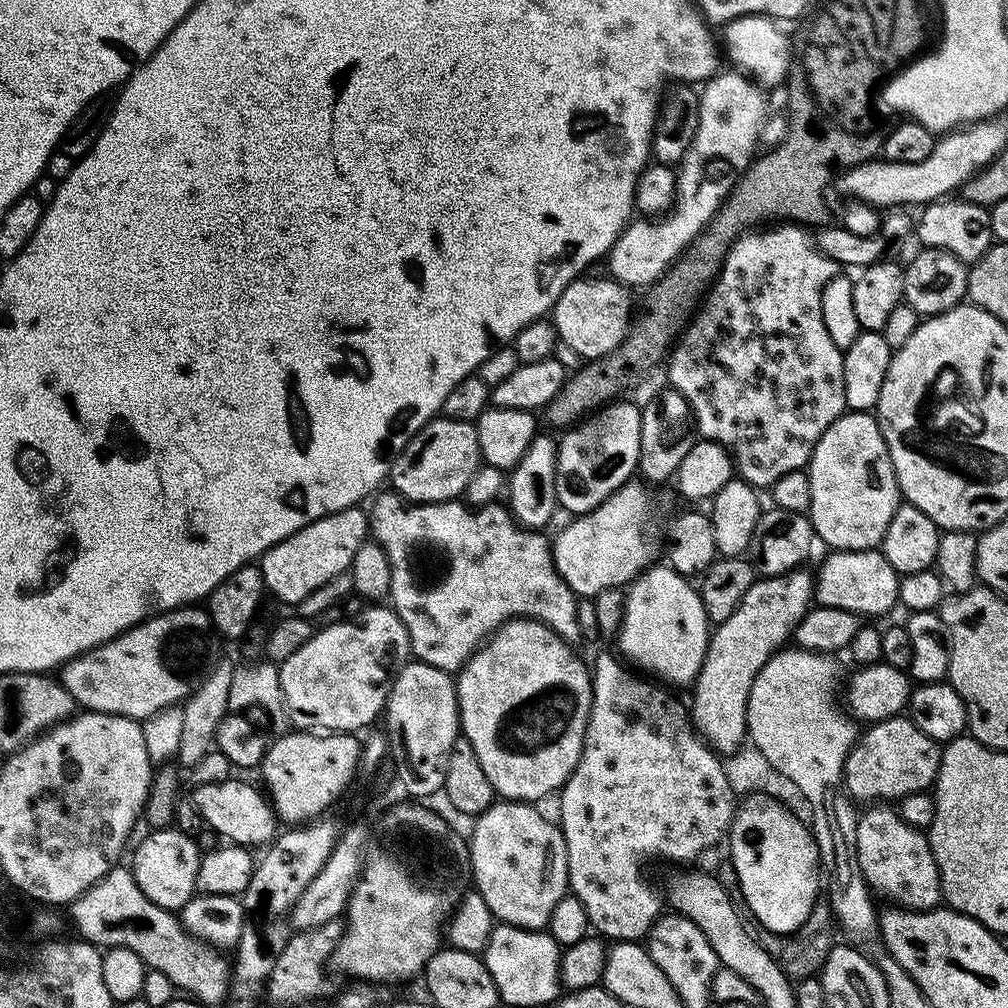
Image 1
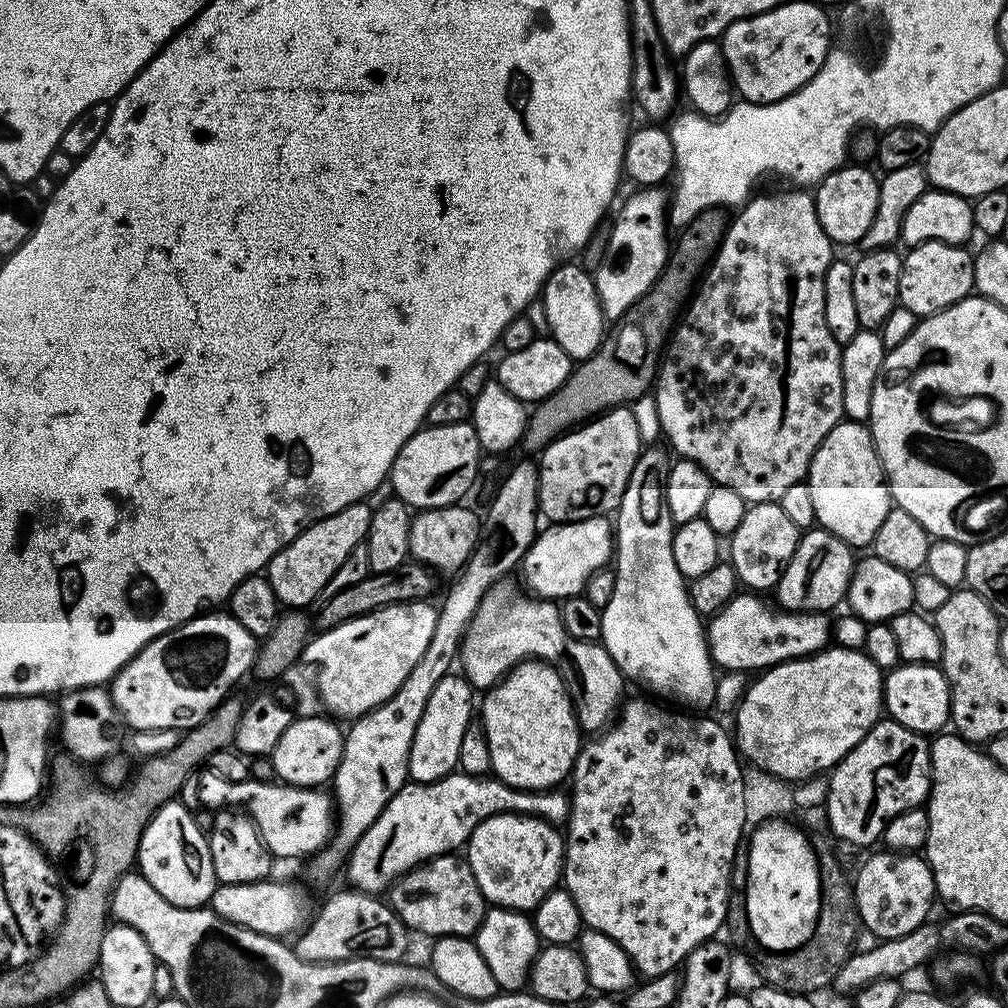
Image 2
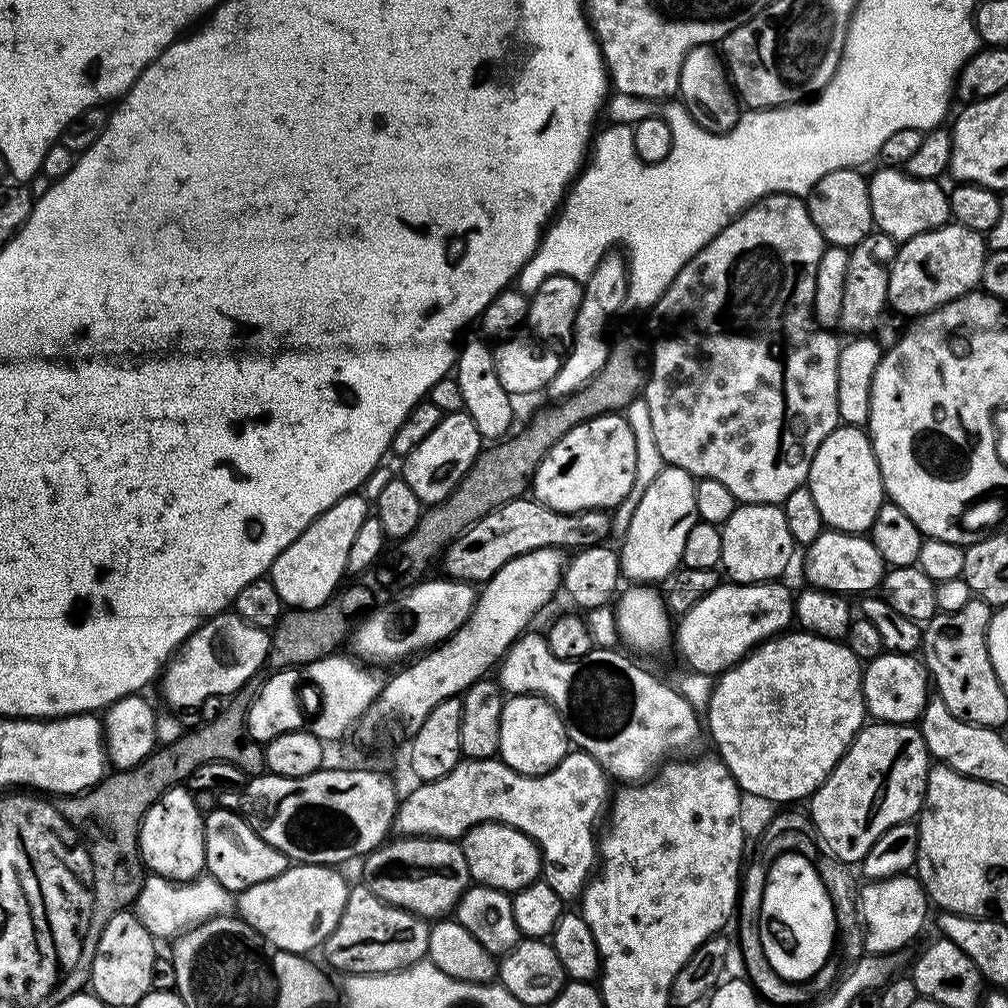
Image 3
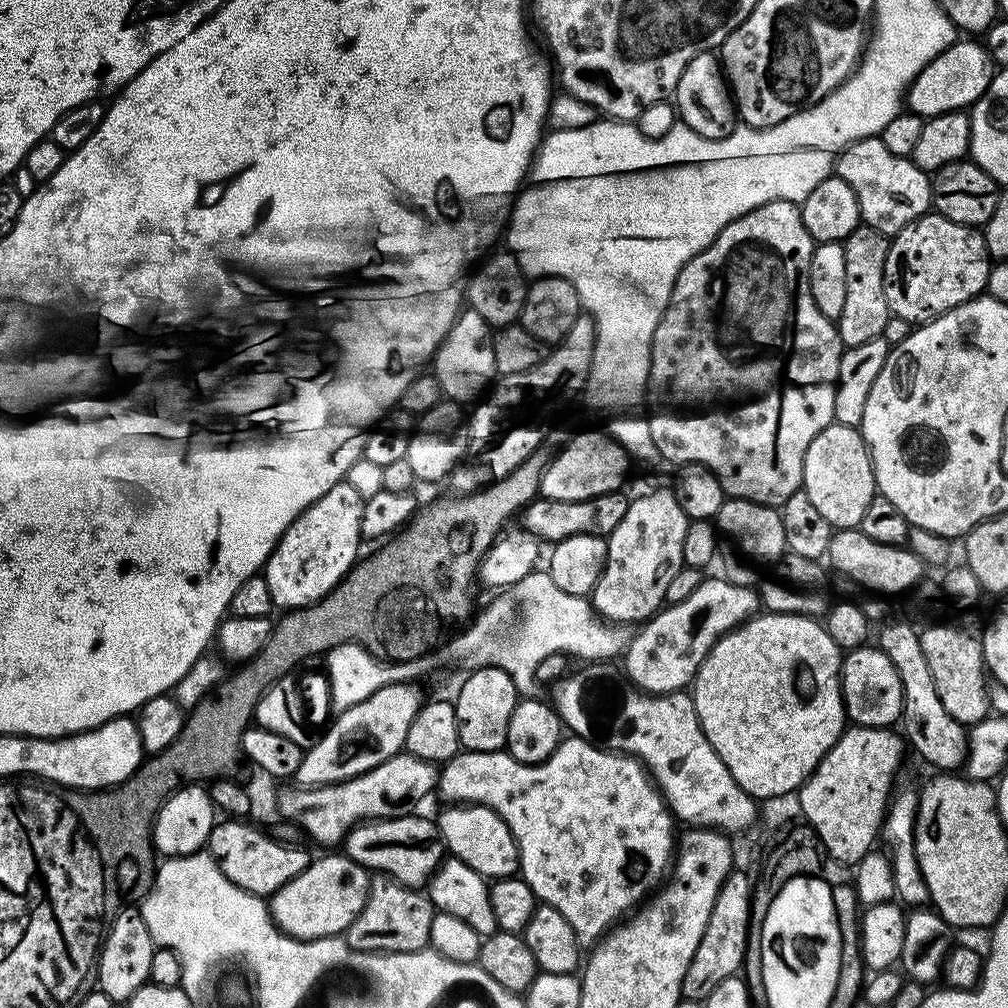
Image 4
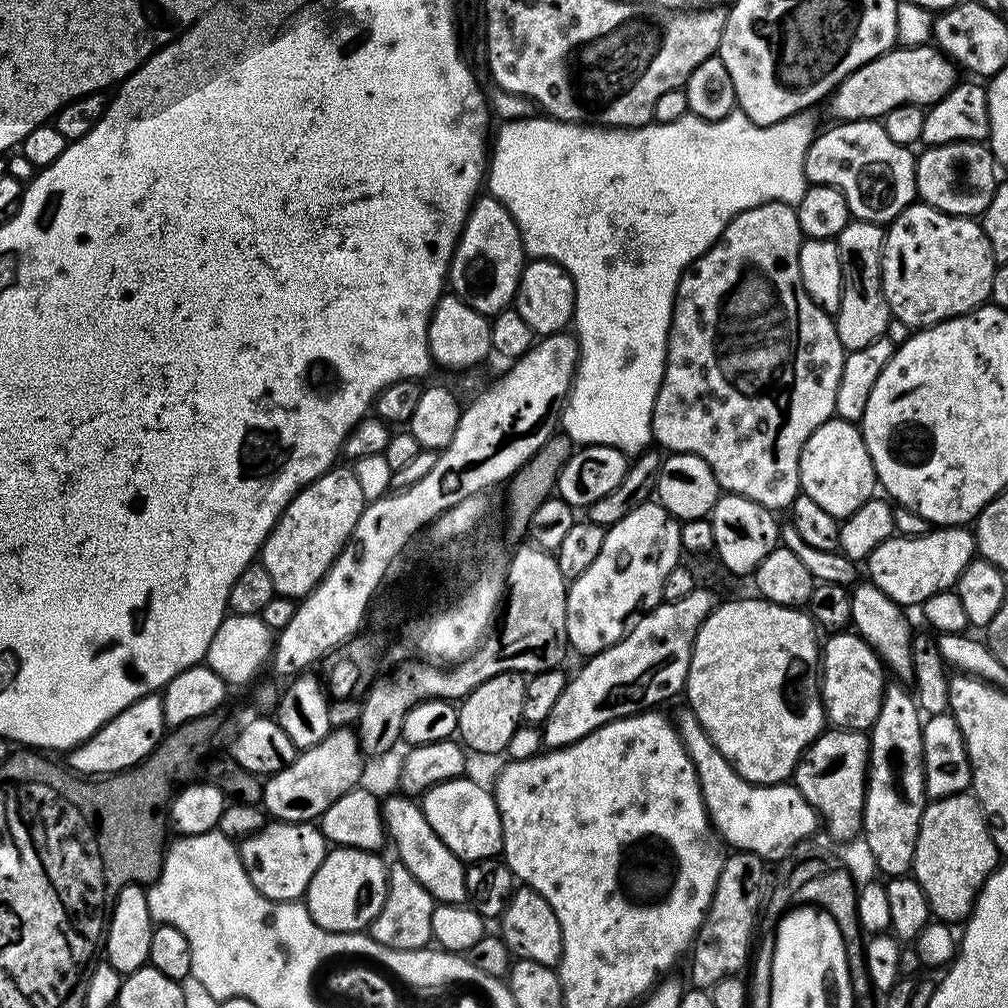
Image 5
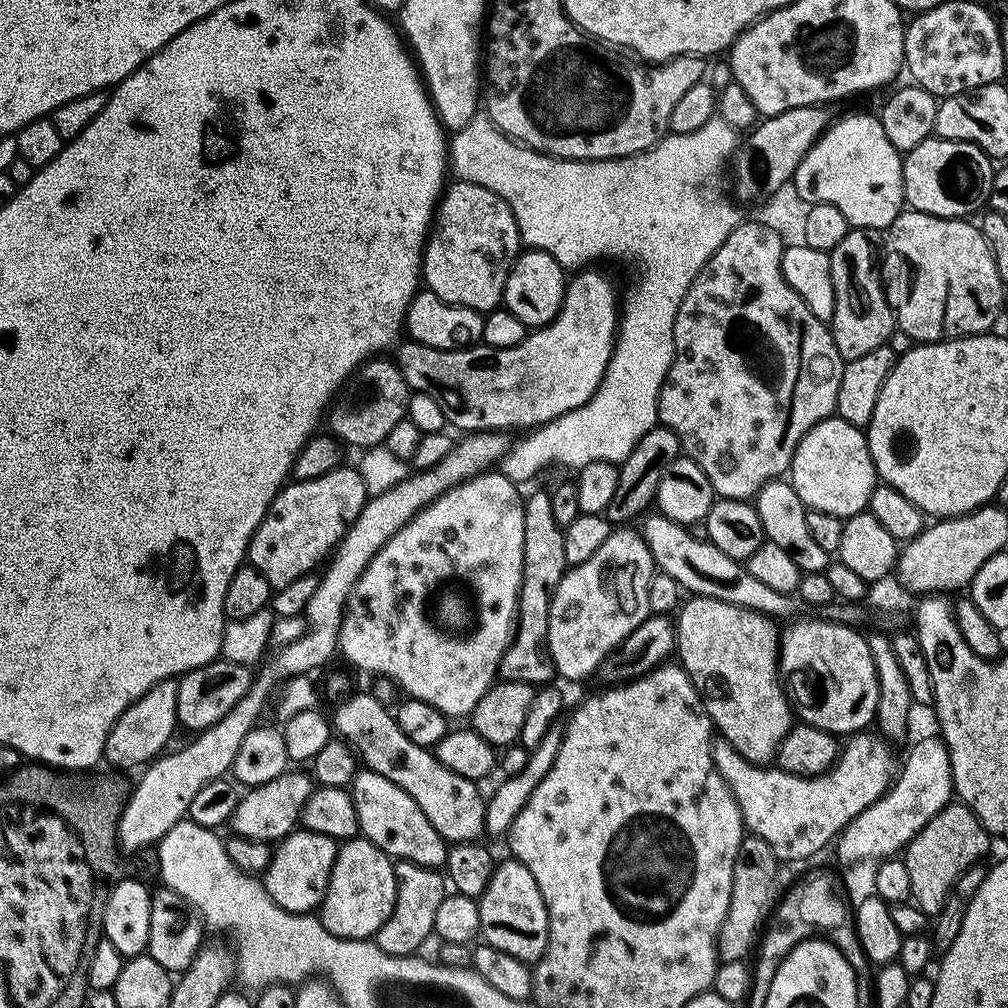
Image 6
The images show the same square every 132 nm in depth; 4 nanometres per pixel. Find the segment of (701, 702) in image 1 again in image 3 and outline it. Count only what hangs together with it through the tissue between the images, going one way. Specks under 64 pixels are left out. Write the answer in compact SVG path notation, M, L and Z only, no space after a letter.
M826 530L814 543L807 545L804 556L804 576L813 588L841 594L872 594L881 587L886 573L882 554L864 534Z

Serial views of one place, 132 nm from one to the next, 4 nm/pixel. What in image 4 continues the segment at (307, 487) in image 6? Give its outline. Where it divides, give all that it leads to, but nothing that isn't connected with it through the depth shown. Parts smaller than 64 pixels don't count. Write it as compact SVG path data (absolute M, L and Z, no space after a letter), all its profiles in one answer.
M341 482L322 494L318 502L285 530L262 569L266 586L270 586L270 598L277 609L291 610L317 604L352 571L361 555L364 503L354 486Z

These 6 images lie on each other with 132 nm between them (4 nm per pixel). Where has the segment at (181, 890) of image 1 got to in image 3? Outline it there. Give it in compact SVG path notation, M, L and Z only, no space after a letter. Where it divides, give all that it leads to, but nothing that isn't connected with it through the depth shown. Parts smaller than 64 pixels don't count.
M177 786L164 792L140 823L140 858L149 873L168 880L187 882L205 871L204 816L196 809L197 797L187 787Z

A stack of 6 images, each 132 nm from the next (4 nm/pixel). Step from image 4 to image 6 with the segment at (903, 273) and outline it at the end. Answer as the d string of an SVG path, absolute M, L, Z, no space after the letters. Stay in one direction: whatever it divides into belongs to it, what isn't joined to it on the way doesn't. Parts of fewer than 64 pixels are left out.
M904 210L894 218L894 222L886 230L886 236L888 236L888 241L882 244L882 279L884 282L884 293L895 315L897 329L901 333L904 331L912 339L912 342L934 344L936 341L945 338L982 336L991 333L995 329L992 327L999 322L1000 311L1004 308L1004 288L1006 288L1006 281L998 274L998 266L994 262L994 254L990 250L986 238L980 233L979 227L971 219L957 218L951 220L950 218L942 218L934 214L926 214L925 212Z

